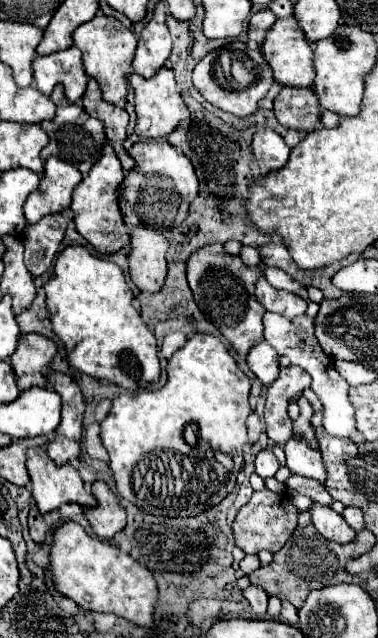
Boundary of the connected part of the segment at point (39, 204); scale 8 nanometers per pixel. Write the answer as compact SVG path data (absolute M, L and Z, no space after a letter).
M51 156L45 162L45 172L41 178L39 192L31 194L25 200L23 208L27 222L37 224L43 216L69 208L73 200L73 190L81 180L83 176L75 166Z

